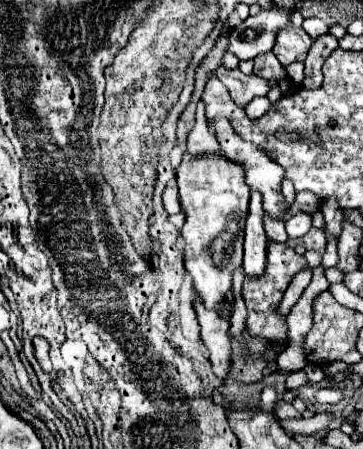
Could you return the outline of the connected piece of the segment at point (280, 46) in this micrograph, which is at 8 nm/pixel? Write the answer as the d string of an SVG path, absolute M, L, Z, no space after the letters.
M293 24L281 28L277 34L277 42L273 46L273 54L281 62L281 66L289 66L293 62L303 62L307 56L307 50L311 48L313 40L307 36L303 28L297 28Z

